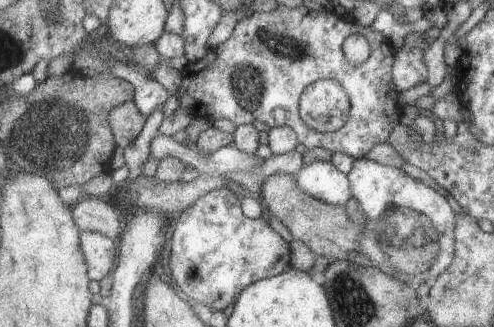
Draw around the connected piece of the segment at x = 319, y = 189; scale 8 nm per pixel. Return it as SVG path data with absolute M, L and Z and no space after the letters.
M321 161L307 165L299 173L299 183L303 191L335 207L347 207L347 203L353 199L353 185L349 175L341 173L333 163Z

